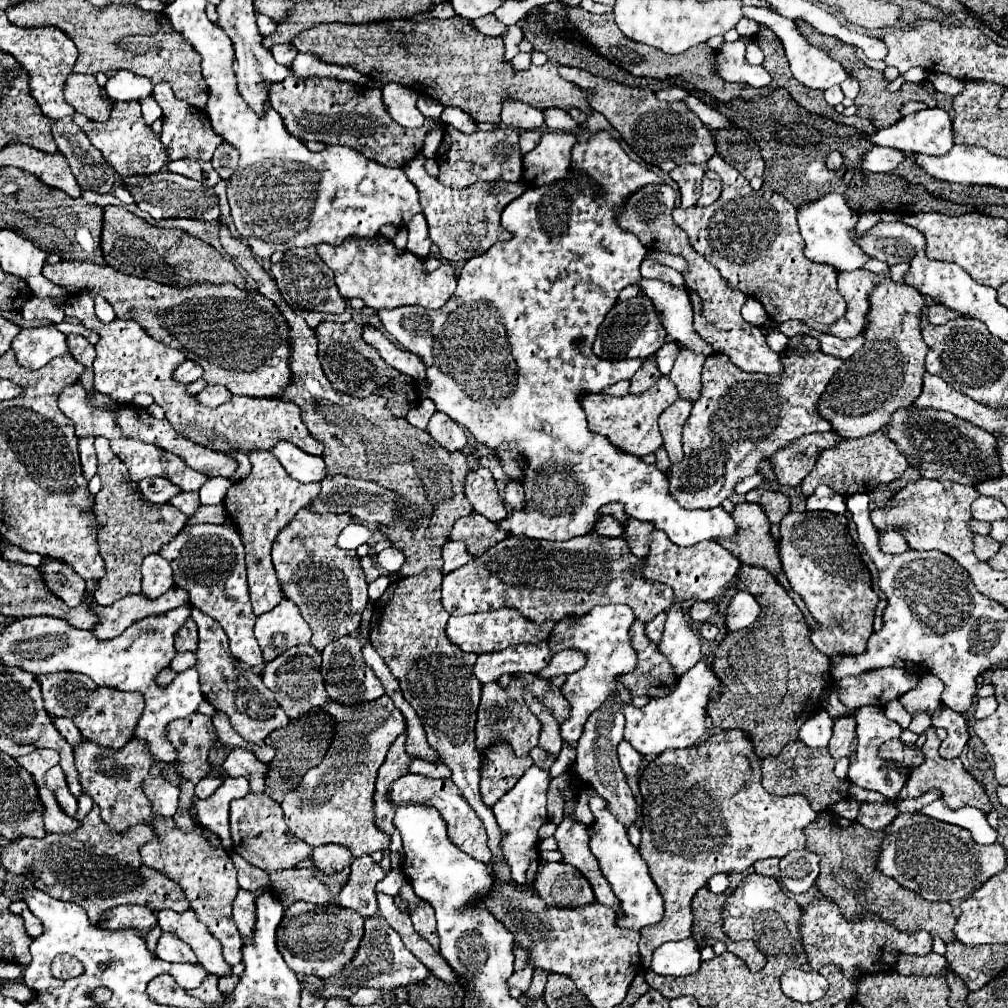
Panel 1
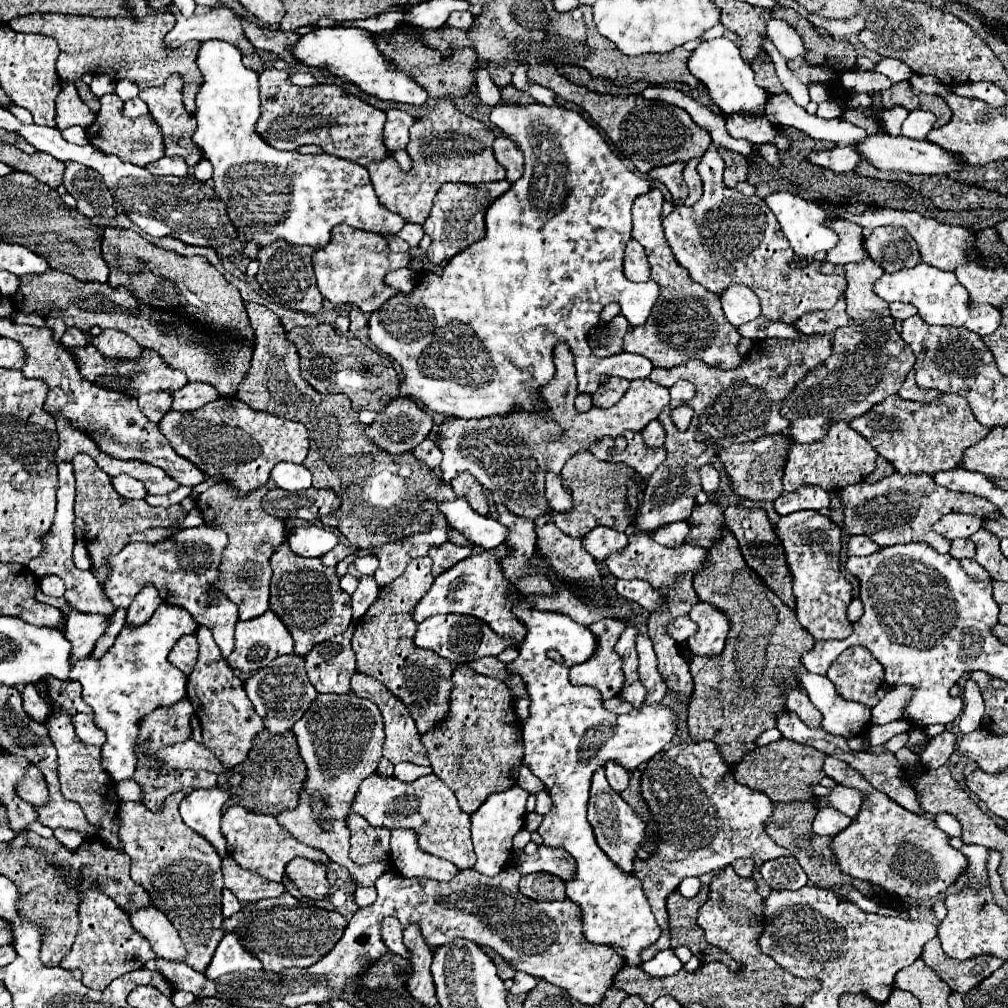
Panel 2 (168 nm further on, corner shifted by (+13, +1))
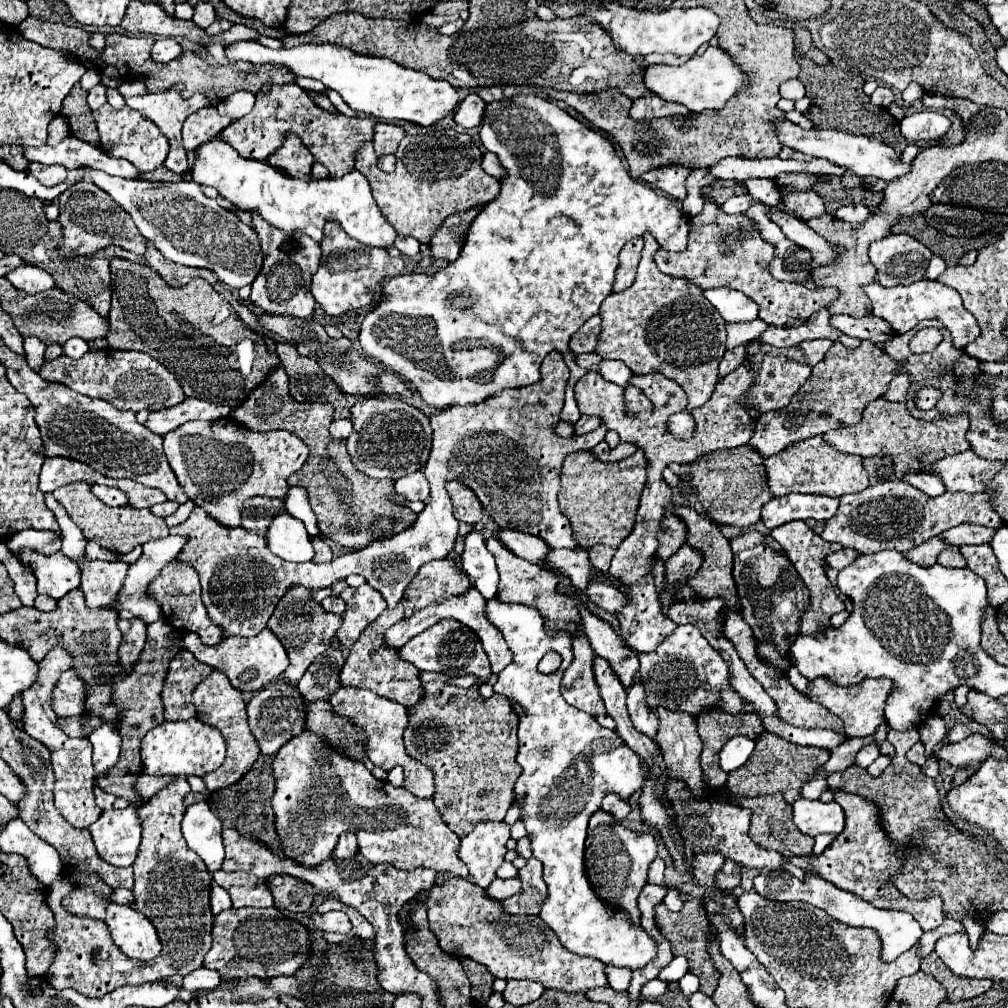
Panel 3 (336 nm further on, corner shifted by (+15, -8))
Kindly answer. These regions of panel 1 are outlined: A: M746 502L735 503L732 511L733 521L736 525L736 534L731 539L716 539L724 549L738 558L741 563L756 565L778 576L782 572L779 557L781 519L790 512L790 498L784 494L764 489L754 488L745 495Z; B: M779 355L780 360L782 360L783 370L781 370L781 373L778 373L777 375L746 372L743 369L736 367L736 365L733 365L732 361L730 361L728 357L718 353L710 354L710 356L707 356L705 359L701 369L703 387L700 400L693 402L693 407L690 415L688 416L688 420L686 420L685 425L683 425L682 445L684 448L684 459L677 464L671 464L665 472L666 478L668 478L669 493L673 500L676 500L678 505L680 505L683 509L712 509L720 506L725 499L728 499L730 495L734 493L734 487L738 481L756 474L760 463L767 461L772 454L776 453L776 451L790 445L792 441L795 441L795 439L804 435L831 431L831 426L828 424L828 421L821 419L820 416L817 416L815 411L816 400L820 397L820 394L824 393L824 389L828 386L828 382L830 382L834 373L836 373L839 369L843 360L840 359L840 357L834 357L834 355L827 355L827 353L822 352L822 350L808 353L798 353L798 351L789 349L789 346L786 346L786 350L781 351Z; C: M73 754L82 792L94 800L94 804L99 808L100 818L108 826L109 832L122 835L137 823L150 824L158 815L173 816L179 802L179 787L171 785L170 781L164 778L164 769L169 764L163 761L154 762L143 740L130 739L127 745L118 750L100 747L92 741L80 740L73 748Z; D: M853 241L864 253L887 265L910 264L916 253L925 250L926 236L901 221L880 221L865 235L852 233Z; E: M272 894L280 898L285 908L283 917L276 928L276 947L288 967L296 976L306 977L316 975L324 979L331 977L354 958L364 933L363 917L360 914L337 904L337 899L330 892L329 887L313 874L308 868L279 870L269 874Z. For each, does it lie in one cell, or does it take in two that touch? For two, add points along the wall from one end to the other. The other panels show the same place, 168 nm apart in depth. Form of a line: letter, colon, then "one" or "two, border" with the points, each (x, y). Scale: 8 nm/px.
A: two, border (746, 502), (754, 502), (763, 510), (767, 517), (768, 532), (777, 550)
B: one
C: two, border (155, 763), (149, 768), (140, 786), (148, 798), (152, 810), (157, 815)
D: one
E: two, border (336, 904), (296, 900), (285, 908)

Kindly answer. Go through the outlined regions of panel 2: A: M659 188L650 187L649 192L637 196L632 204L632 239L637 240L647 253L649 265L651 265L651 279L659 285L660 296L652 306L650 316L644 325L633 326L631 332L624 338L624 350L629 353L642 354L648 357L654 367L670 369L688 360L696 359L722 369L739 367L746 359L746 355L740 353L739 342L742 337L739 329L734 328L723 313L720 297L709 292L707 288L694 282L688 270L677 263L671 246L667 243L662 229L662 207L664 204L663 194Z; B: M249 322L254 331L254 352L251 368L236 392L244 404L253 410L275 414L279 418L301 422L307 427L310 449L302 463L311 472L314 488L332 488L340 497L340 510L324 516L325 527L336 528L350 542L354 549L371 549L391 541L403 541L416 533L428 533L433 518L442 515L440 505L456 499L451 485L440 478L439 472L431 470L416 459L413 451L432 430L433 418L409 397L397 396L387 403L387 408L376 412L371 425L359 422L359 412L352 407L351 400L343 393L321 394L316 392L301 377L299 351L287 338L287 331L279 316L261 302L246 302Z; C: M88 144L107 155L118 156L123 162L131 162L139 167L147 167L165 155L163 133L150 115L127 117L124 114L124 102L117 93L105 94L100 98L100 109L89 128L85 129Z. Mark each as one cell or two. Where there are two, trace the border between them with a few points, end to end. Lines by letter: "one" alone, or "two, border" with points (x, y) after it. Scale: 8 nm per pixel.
A: one
B: two, border (370, 425), (365, 434), (377, 446), (391, 454), (401, 453), (405, 450), (411, 451)
C: one

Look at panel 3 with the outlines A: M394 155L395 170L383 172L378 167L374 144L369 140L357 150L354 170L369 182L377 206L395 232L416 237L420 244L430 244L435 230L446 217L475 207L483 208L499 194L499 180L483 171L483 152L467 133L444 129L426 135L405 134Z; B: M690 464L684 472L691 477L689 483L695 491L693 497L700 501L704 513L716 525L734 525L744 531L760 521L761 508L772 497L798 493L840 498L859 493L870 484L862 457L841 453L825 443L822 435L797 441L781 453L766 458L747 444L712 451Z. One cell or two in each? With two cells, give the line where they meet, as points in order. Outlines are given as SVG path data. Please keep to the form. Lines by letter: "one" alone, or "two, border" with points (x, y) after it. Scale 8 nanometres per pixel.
A: one
B: two, border (764, 458), (761, 462), (765, 471), (766, 485), (772, 496)

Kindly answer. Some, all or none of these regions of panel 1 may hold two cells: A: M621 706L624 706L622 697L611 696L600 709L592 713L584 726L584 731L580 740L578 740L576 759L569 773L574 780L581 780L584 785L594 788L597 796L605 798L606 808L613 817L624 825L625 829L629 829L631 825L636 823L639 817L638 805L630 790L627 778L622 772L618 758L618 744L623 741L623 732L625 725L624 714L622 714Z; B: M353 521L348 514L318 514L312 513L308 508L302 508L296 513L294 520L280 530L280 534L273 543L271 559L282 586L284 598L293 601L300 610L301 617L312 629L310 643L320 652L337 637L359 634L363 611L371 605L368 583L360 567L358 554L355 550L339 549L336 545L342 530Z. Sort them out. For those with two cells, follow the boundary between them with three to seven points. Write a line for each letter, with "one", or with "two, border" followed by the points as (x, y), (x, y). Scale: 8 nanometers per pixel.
A: one
B: one

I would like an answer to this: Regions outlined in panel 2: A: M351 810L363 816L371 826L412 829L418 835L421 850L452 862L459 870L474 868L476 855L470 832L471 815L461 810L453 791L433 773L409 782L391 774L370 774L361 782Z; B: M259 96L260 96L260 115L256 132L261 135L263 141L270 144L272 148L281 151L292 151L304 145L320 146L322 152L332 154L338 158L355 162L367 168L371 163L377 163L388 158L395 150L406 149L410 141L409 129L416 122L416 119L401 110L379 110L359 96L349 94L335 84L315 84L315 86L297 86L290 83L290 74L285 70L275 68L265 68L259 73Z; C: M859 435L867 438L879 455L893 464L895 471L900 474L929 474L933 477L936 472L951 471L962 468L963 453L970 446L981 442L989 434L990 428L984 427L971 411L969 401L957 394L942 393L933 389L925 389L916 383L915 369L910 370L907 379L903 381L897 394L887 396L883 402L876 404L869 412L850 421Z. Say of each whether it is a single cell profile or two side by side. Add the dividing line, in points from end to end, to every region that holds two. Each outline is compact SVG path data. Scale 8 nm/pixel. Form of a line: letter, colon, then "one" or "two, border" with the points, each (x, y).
A: one
B: two, border (386, 112), (382, 135), (386, 149), (391, 152)
C: two, border (896, 394), (903, 398), (924, 403), (929, 403), (944, 395)

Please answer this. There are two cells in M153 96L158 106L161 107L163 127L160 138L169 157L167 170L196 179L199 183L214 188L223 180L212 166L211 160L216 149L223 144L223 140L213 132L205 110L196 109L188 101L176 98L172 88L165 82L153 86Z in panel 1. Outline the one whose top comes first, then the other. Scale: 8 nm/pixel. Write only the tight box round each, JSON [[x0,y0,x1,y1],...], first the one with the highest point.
[[153,82,223,162],[166,158,223,188]]

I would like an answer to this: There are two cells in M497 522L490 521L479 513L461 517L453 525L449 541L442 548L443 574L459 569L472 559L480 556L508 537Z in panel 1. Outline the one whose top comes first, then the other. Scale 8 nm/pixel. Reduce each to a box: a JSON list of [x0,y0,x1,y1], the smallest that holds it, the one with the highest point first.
[[449,512,508,556],[441,540,472,574]]

